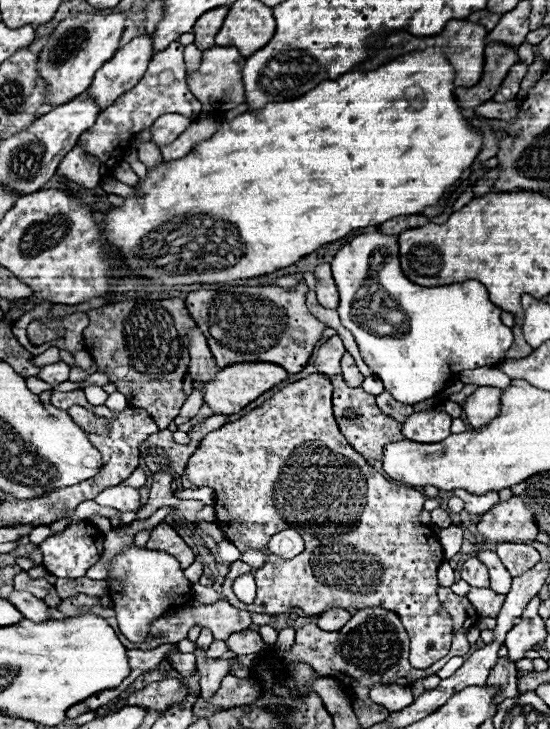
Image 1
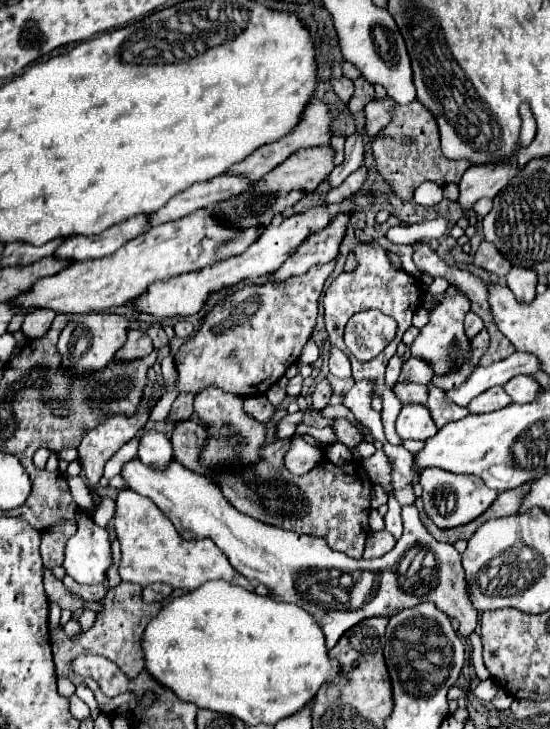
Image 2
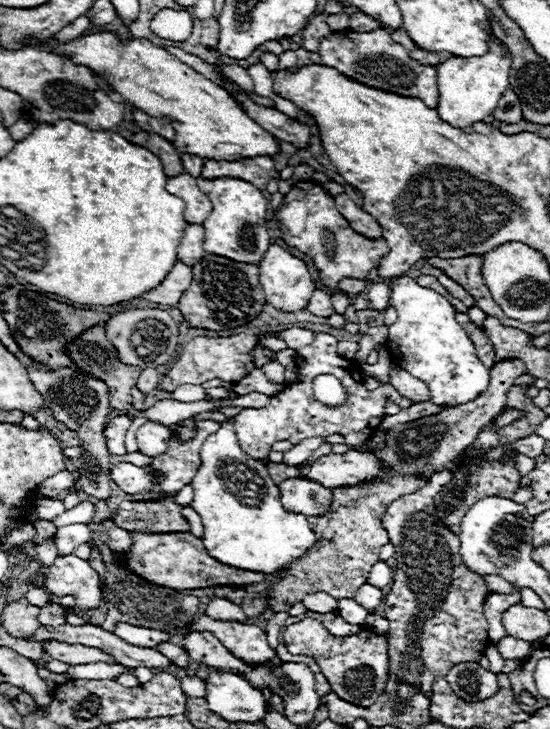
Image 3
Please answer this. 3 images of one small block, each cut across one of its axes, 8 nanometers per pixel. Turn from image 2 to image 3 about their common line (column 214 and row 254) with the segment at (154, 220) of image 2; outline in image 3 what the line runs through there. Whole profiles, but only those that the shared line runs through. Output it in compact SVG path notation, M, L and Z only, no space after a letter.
M188 224L184 230L184 238L178 246L178 260L194 266L194 262L198 262L198 258L202 258L202 254L206 254L202 250L202 238L204 238L204 230L200 224Z

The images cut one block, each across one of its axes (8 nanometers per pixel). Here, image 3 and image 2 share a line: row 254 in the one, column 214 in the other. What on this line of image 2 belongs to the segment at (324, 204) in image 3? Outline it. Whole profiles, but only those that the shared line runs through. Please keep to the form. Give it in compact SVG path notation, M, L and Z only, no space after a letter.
M336 262L312 266L298 278L280 284L246 286L226 296L222 304L206 314L196 336L184 342L174 354L178 392L196 394L204 390L208 382L238 396L264 394L284 376L286 368L298 360L304 344L310 340L316 326L318 296L334 266Z

